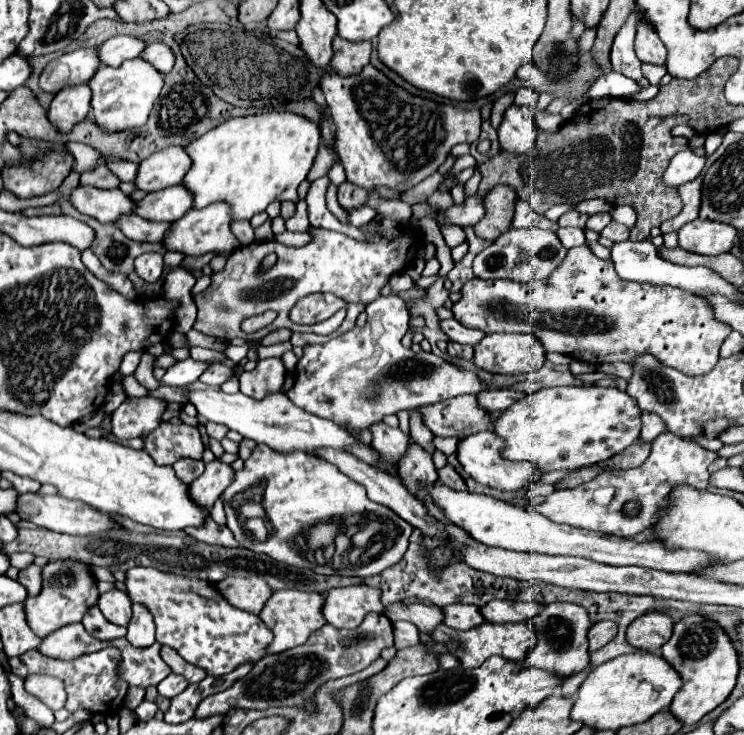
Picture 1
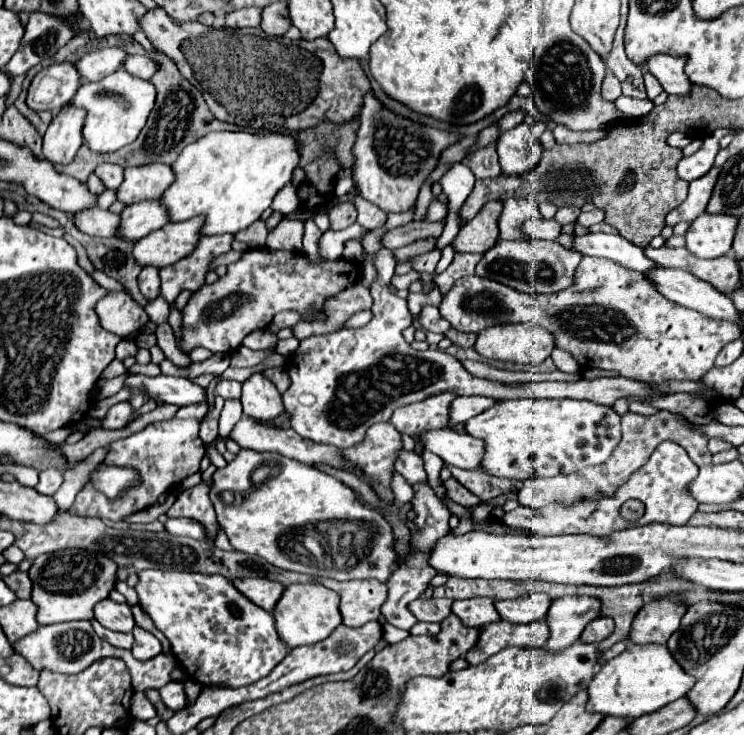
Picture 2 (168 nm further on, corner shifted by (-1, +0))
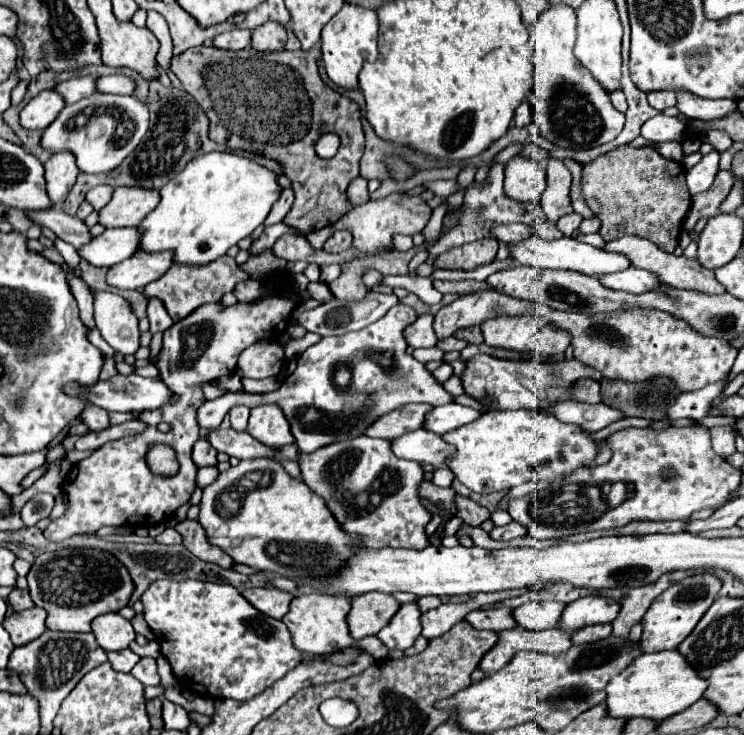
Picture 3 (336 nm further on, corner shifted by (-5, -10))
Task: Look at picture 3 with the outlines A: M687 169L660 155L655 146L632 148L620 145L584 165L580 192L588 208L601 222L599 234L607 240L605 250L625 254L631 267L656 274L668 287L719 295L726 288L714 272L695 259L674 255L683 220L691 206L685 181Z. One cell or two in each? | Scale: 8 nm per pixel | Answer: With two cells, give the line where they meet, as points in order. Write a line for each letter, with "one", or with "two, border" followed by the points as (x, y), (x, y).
A: two, border (607, 242), (626, 234), (640, 235), (655, 243), (663, 251), (672, 253)

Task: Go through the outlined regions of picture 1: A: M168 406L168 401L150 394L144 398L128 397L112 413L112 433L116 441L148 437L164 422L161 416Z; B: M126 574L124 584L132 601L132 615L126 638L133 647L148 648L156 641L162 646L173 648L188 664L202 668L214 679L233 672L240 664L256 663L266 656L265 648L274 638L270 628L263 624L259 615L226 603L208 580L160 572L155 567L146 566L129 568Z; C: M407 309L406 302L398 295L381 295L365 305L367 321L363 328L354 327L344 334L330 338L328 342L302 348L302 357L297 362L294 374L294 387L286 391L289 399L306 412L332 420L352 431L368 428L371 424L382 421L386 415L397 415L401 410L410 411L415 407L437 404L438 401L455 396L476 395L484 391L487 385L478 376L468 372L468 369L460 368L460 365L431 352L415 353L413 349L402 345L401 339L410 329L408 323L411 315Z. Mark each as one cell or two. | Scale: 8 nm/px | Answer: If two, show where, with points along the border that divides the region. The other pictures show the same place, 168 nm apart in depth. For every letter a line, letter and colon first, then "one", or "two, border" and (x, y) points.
A: one
B: two, border (132, 603), (139, 602), (150, 612), (155, 626), (156, 640)
C: one

